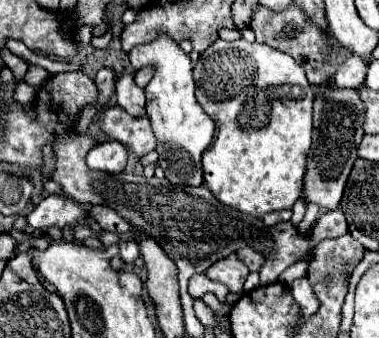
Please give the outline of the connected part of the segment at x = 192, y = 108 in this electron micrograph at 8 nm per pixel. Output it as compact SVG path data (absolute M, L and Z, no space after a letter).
M159 34L153 42L133 48L129 60L135 70L153 68L153 78L145 86L145 98L147 98L147 116L151 120L153 134L157 138L155 150L159 154L159 166L165 170L165 176L173 184L201 186L203 184L201 154L213 140L215 124L195 98L193 64L189 54L185 54L179 48L179 44L171 40L167 34Z

